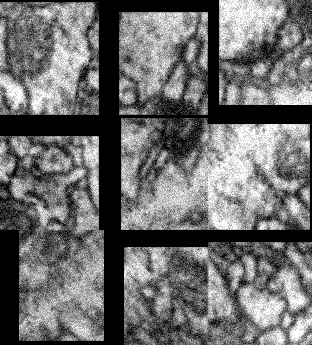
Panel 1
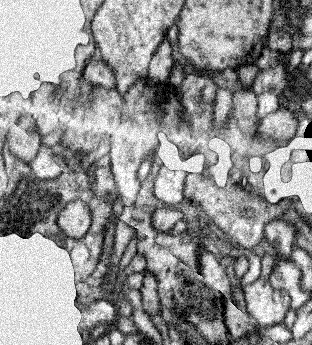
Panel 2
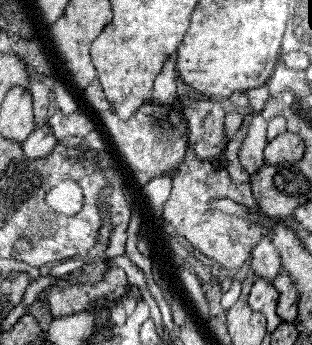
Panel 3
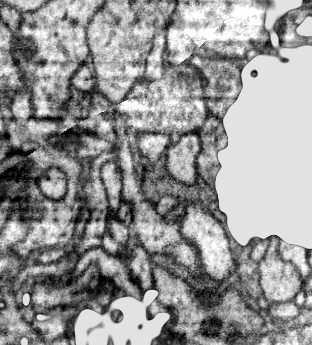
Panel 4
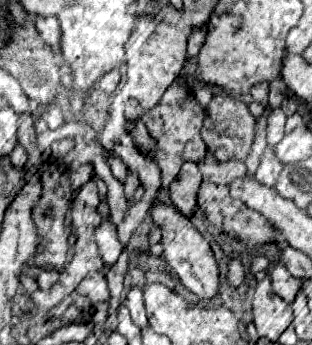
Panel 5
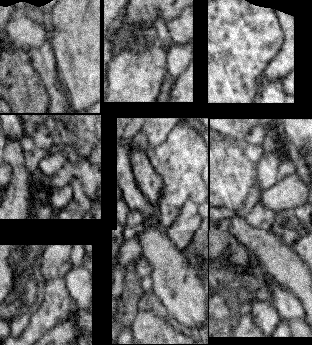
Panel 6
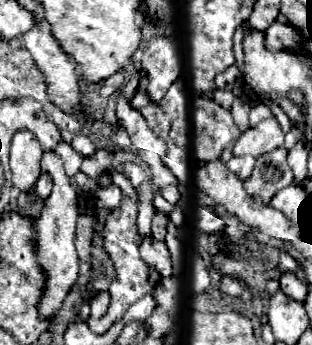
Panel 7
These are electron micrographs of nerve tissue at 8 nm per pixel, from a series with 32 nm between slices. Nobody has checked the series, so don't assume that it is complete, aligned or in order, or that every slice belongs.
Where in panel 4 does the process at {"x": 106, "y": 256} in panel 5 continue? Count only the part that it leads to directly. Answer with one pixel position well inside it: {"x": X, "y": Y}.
{"x": 120, "y": 233}

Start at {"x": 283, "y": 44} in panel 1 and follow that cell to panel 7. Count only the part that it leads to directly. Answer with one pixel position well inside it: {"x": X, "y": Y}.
{"x": 279, "y": 38}

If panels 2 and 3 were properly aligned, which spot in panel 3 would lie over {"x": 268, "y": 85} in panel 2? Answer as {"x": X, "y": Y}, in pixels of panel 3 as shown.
{"x": 277, "y": 106}

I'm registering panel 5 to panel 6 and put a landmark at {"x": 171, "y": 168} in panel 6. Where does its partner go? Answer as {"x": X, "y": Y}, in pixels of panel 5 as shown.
{"x": 168, "y": 129}

